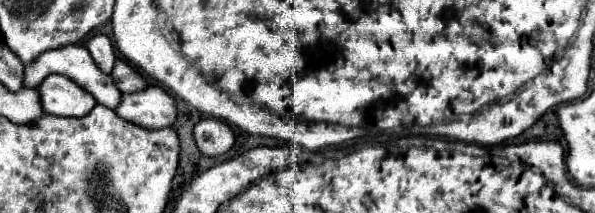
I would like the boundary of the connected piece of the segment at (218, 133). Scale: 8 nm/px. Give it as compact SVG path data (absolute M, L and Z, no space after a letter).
M204 118L194 126L194 140L204 156L220 156L234 146L234 132L222 120Z

